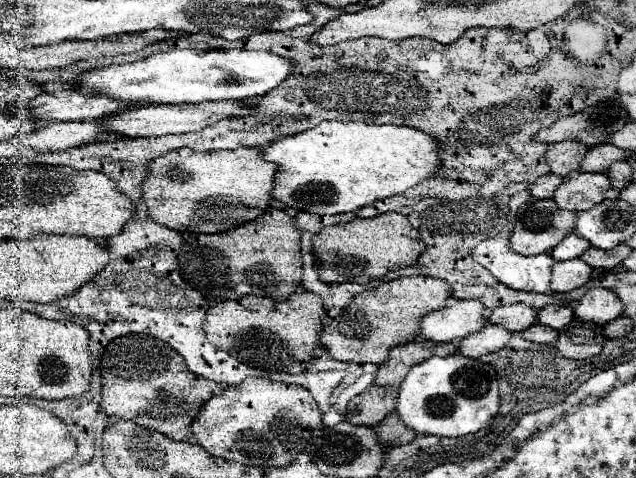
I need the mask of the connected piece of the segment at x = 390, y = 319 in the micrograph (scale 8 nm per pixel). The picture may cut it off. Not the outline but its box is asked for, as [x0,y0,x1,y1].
[321,277,451,363]

